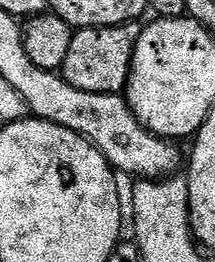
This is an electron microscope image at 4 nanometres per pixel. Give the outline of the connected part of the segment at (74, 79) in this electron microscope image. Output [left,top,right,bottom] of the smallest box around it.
[59,22,142,94]

